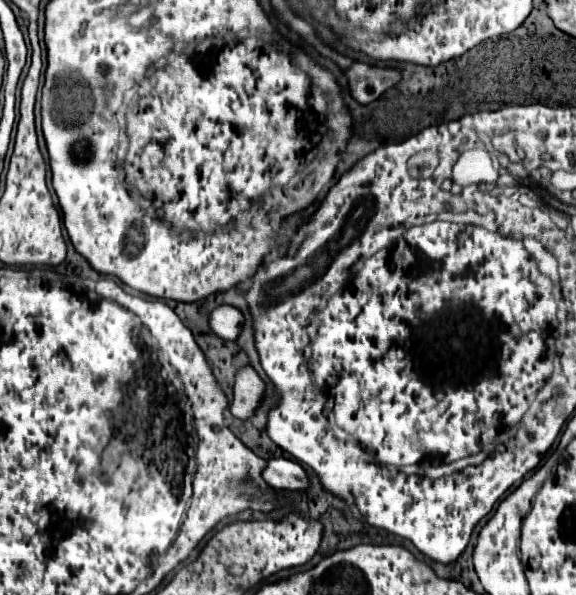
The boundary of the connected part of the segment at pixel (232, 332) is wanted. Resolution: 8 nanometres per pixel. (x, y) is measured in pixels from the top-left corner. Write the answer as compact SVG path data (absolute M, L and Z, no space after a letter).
M218 306L210 312L208 324L216 336L222 340L236 340L242 326L242 314L234 306Z

